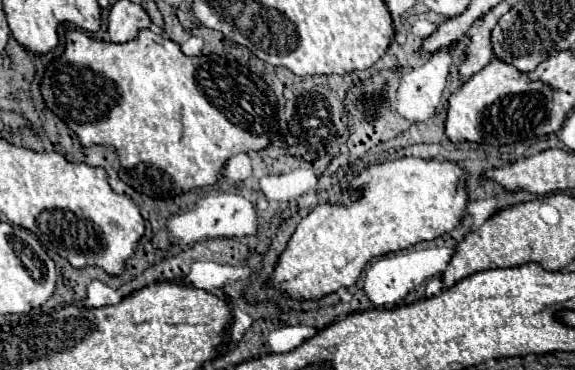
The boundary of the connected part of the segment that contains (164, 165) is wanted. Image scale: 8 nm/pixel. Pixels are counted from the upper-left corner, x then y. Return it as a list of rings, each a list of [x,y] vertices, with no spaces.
[[[69,30],[67,32],[67,44],[65,44],[65,52],[61,58],[57,58],[45,72],[43,76],[43,82],[41,82],[41,94],[49,106],[51,112],[55,112],[61,120],[67,122],[67,126],[79,136],[81,140],[81,146],[93,146],[93,144],[103,144],[103,146],[113,146],[117,156],[119,156],[119,162],[121,162],[121,168],[119,168],[119,178],[129,184],[131,188],[135,188],[137,192],[141,194],[147,194],[151,198],[175,198],[175,196],[181,196],[185,192],[189,192],[191,188],[201,188],[201,186],[209,186],[209,184],[215,184],[217,178],[221,176],[221,170],[225,168],[225,162],[235,156],[235,154],[247,154],[251,150],[265,150],[273,136],[277,134],[279,130],[279,108],[277,108],[277,98],[273,94],[273,90],[269,88],[269,84],[257,76],[255,72],[251,72],[249,68],[241,66],[235,62],[235,60],[227,60],[223,56],[217,56],[217,54],[211,54],[211,56],[199,56],[199,58],[191,58],[191,56],[185,56],[179,48],[179,44],[175,44],[173,40],[169,38],[163,38],[159,34],[153,34],[151,30],[141,30],[139,36],[131,42],[125,42],[125,44],[115,44],[115,42],[97,42],[93,38],[89,38],[85,32],[81,30]]]

